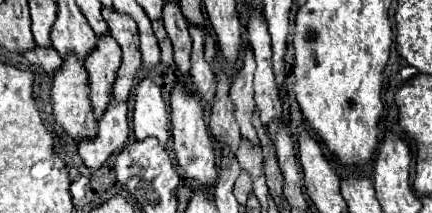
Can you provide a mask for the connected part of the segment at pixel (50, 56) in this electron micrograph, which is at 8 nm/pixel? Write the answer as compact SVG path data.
M35 46L33 50L25 52L23 56L25 56L31 64L35 64L37 68L45 70L49 78L53 78L55 72L63 66L63 60L61 60L61 56L57 54L55 48L41 48L41 46Z

